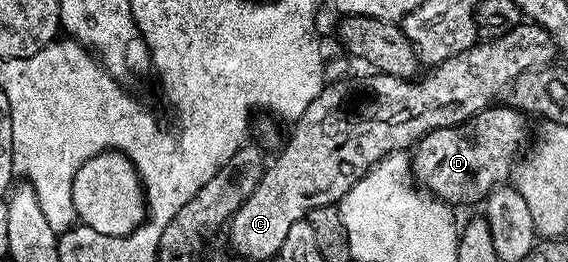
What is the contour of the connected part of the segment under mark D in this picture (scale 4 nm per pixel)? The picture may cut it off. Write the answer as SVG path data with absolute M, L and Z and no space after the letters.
M491 105L480 113L468 117L463 123L441 127L423 135L412 148L410 169L419 187L430 192L436 199L451 205L458 203L481 204L495 187L505 184L515 174L516 164L523 154L531 134L527 116L514 107Z

